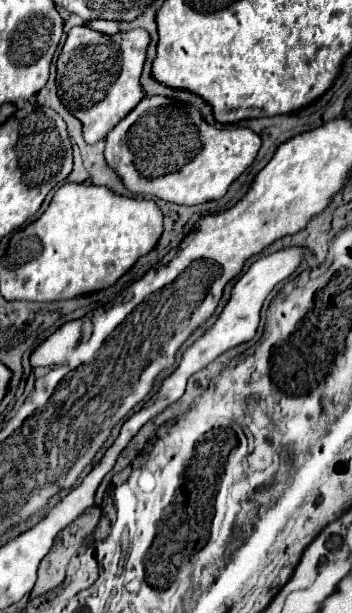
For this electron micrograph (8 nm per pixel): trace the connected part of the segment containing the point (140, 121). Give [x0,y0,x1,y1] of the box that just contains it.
[105,96,261,206]

